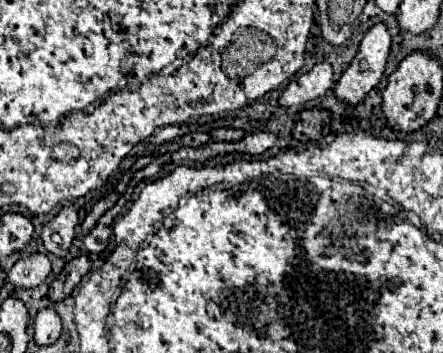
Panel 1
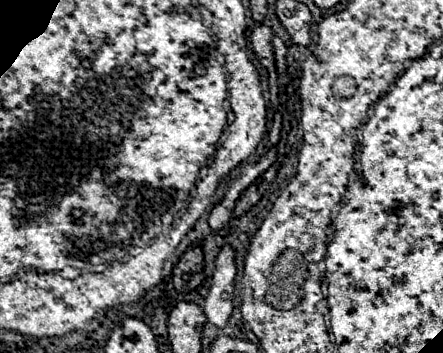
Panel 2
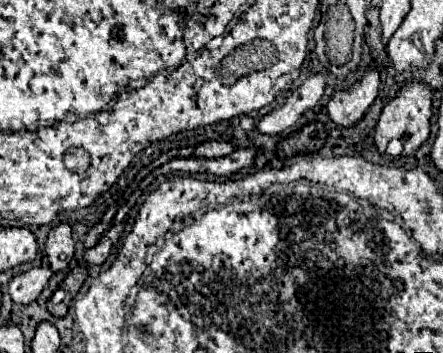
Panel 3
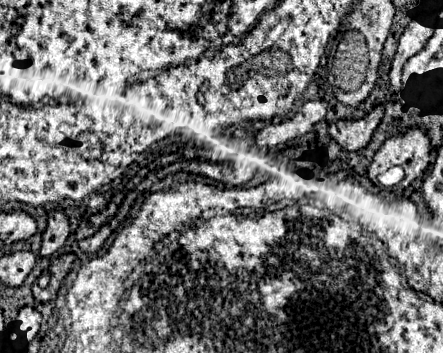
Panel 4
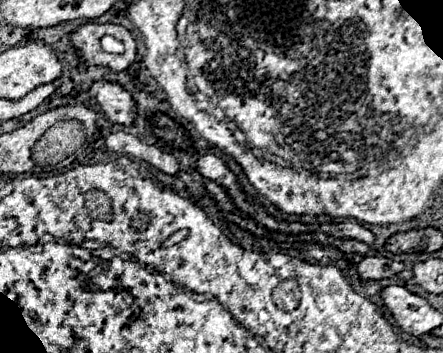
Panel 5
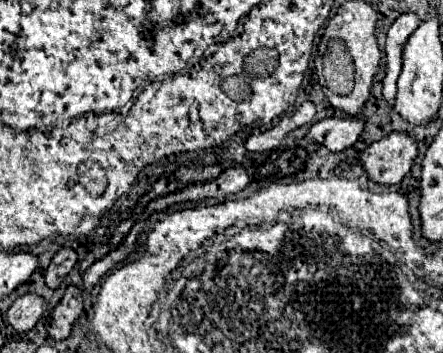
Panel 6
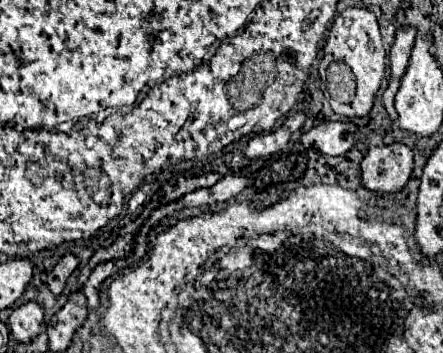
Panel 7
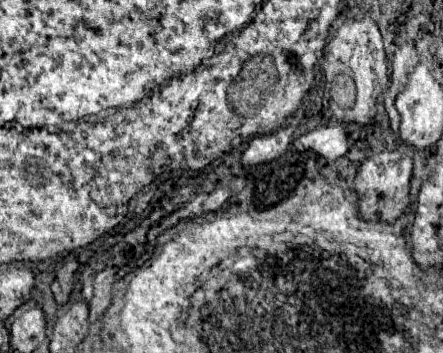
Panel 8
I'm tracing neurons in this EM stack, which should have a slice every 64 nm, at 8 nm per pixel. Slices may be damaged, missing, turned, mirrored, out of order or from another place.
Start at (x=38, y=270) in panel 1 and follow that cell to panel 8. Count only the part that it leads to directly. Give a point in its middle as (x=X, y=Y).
(x=26, y=334)

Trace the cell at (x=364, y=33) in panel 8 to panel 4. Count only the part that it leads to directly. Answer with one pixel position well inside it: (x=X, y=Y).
(x=372, y=18)

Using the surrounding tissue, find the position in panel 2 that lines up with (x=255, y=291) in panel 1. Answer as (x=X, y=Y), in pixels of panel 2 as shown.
(x=118, y=118)

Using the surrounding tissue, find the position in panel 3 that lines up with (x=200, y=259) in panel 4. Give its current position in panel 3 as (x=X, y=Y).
(x=208, y=260)

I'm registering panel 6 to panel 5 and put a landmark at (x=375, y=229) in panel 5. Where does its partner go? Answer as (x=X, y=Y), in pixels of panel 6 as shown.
(x=95, y=278)

